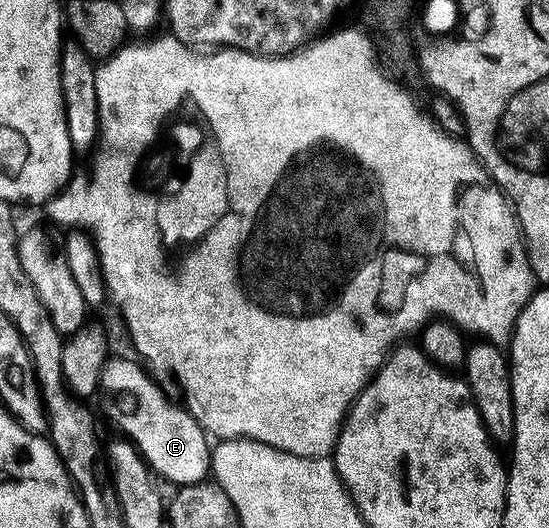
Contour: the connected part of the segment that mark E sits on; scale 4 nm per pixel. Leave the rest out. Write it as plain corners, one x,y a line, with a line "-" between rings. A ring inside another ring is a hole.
110,357
101,370
100,389
103,394
105,390
105,406
114,424
121,429
118,431
136,446
154,475
164,481
176,483
179,487
206,481
211,470
210,439
184,405
177,403
176,406
149,379
150,371
140,361
137,362

